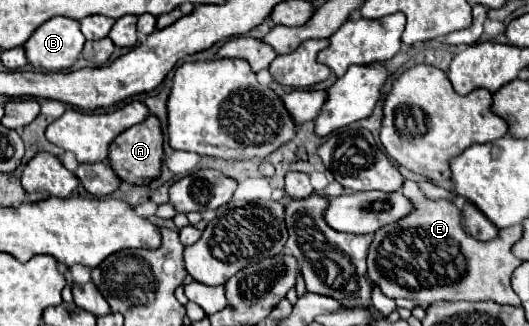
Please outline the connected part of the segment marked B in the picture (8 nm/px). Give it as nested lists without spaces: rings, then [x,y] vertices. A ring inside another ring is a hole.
[[[52,17],[42,23],[24,43],[28,63],[42,71],[70,69],[86,43],[78,25],[68,17]]]

